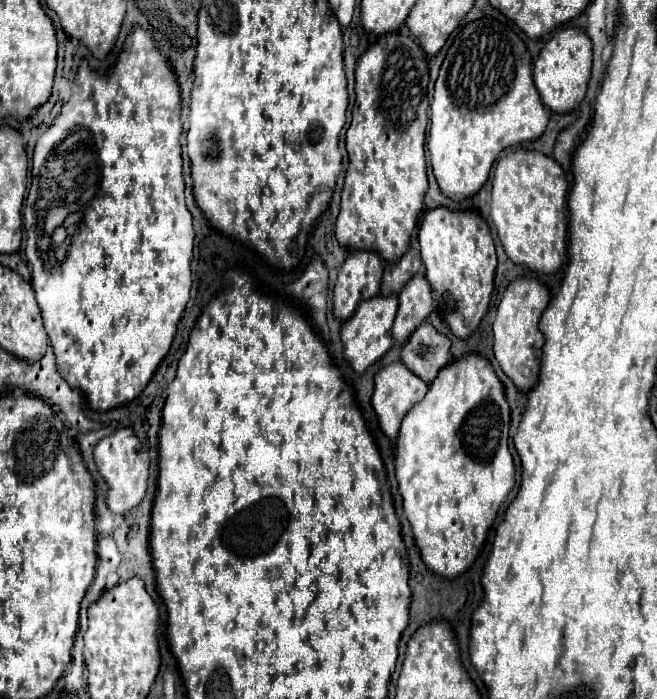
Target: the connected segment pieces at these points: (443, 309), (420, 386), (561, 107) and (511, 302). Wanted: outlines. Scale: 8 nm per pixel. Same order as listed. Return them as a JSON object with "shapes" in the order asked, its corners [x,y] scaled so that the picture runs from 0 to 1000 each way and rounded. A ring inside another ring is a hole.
{"shapes":[[[[664,296],[642,308],[636,348],[645,396],[661,413],[667,448],[697,485],[712,485],[740,451],[752,413],[755,359],[746,325],[728,305],[691,305],[679,296]]],[[[609,516],[588,522],[569,539],[569,548],[566,582],[575,594],[578,614],[591,628],[603,628],[615,594],[630,577],[642,574],[651,551],[642,542],[633,542],[633,536]]],[[[861,39],[849,44],[825,70],[813,87],[813,119],[825,139],[825,147],[846,162],[865,162],[883,153],[895,130],[901,104],[901,59],[880,39]]],[[[785,399],[779,402],[767,425],[758,436],[758,448],[752,456],[752,511],[761,519],[764,531],[779,542],[788,559],[807,559],[822,536],[822,511],[825,511],[825,476],[819,471],[819,459],[828,442],[837,433],[834,413],[816,399]]]]}

